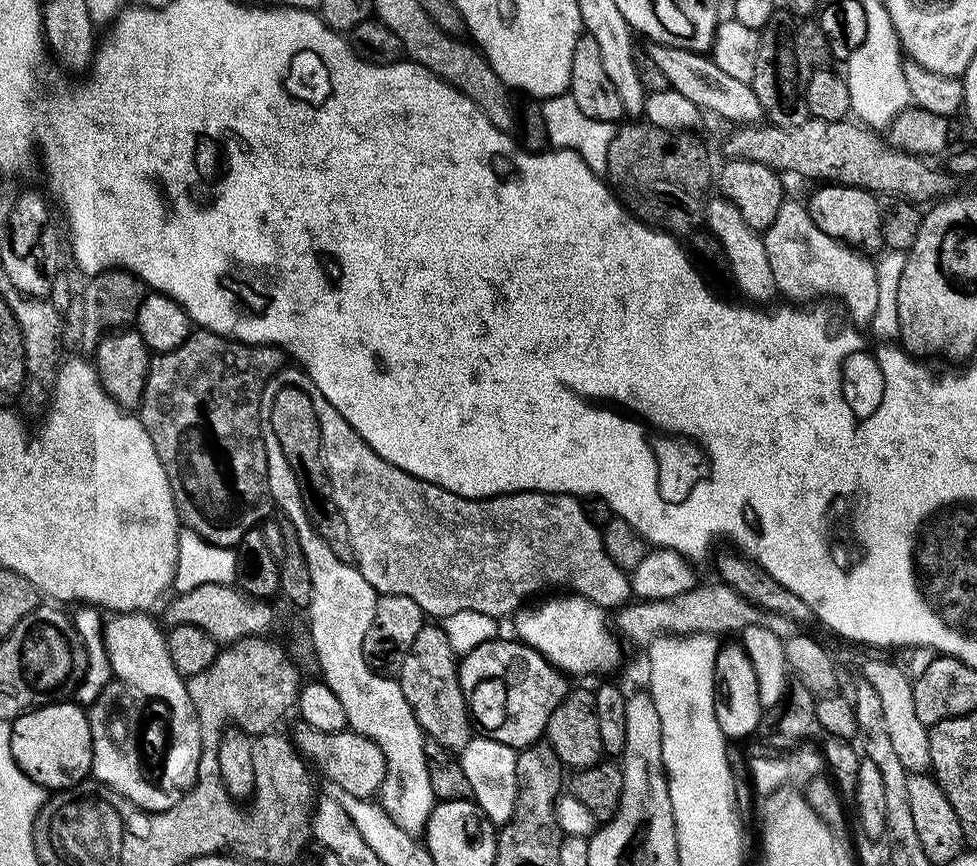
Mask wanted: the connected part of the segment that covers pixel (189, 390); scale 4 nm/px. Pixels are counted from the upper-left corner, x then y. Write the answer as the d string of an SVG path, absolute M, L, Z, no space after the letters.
M196 330L189 335L182 346L178 346L169 352L161 352L151 357L148 366L148 377L146 378L146 390L140 399L138 419L140 424L150 434L150 442L154 442L154 450L166 470L166 478L170 478L170 490L174 494L174 506L176 514L180 517L183 527L192 529L207 544L216 547L232 548L240 543L240 539L250 529L257 527L267 517L268 511L273 511L274 505L272 495L268 489L268 467L266 466L266 450L264 442L265 433L256 429L256 423L262 420L262 405L265 403L266 395L264 387L274 373L281 371L280 364L286 360L285 353L275 346L261 346L258 344L245 344L226 336L219 336L216 332L207 330Z

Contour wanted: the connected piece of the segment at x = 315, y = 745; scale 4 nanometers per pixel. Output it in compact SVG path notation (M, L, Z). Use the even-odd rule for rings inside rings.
M303 722L297 725L292 733L293 744L305 761L314 768L316 766L329 783L338 785L344 793L360 799L371 799L379 791L385 778L386 762L385 755L376 743L351 730L324 732L314 730Z

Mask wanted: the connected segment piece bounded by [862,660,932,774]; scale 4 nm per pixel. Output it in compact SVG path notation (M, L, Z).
M868 660L864 664L862 678L874 686L882 705L882 714L886 721L886 731L890 743L898 754L902 766L910 774L914 772L928 772L932 767L930 762L929 725L918 719L914 711L914 694L912 693L912 680L903 667L891 664L888 660Z

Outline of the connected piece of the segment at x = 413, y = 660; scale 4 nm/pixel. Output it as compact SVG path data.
M425 622L421 626L401 662L398 679L402 694L406 694L406 702L410 702L410 710L414 710L414 718L424 730L425 737L441 744L447 752L463 752L474 738L474 721L468 714L468 703L462 694L458 654L450 646L439 623Z

